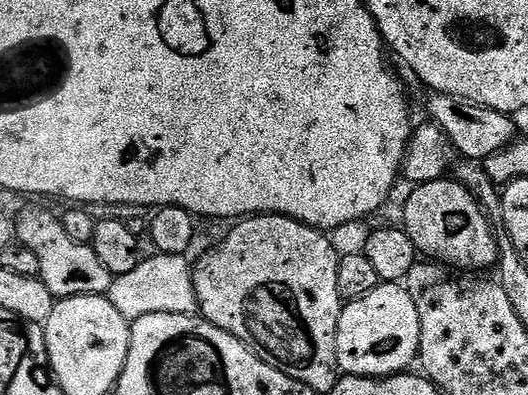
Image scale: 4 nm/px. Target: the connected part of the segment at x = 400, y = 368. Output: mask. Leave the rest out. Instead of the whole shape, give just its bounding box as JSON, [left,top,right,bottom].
[337,282,421,379]

